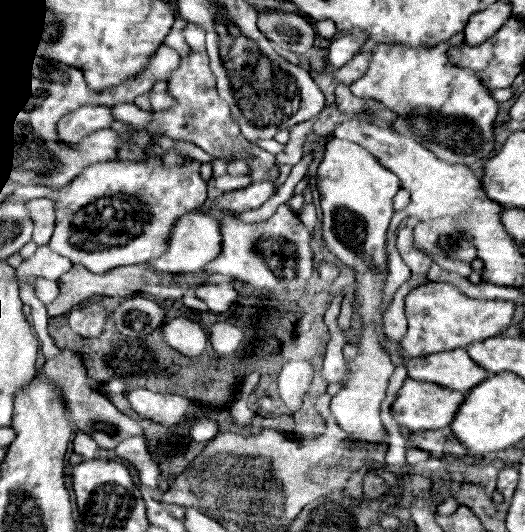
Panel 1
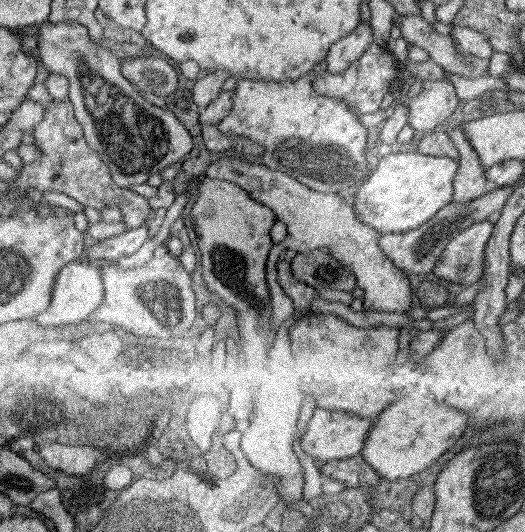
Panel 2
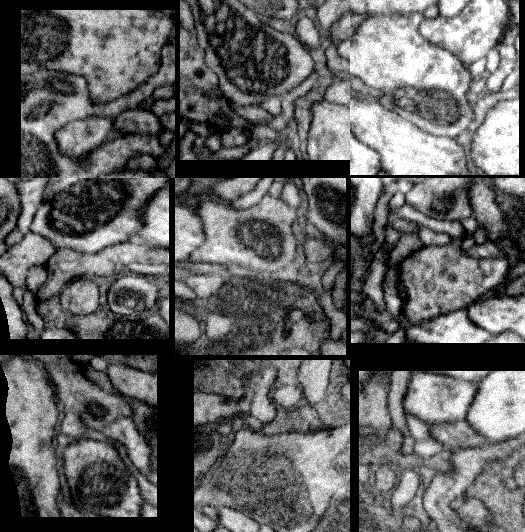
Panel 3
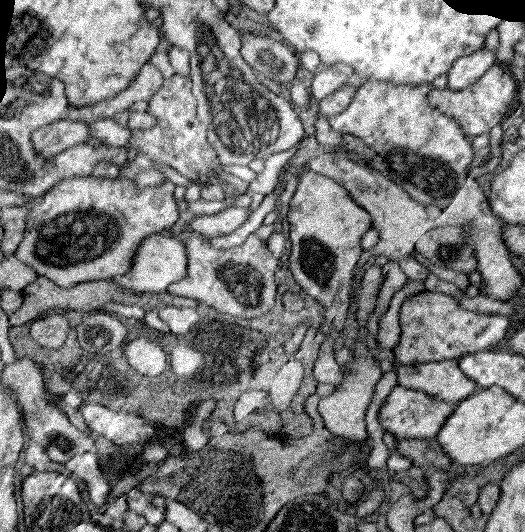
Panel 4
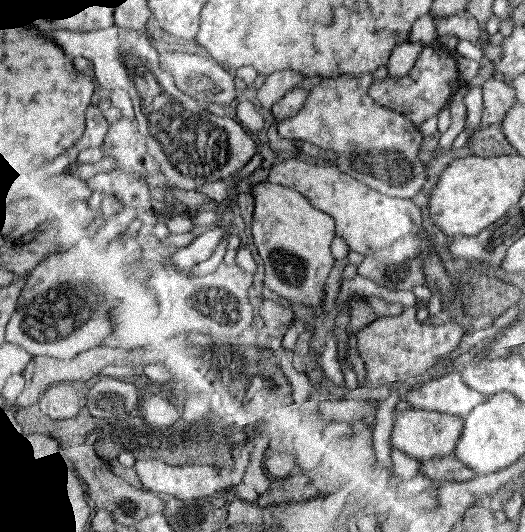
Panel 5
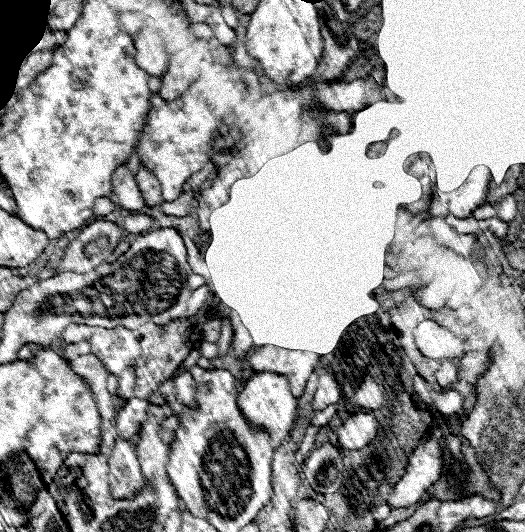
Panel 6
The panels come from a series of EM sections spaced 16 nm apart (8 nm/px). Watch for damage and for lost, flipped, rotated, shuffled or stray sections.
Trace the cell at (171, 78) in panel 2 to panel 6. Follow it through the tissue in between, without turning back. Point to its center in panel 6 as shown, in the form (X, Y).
(93, 244)

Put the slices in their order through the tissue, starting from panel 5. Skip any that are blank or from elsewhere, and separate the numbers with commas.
5, 3, 6, 4, 1, 2

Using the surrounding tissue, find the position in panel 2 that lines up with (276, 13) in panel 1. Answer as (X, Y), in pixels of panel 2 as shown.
(137, 57)

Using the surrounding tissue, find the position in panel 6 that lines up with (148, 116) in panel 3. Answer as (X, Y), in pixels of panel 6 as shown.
(129, 406)

